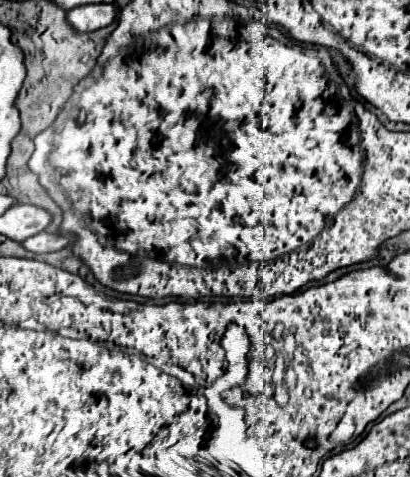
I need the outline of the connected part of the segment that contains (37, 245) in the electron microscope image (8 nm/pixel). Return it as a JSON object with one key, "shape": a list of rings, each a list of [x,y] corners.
{"shape":[[[41,232],[37,236],[31,236],[27,240],[21,242],[21,246],[29,252],[35,252],[35,254],[41,254],[41,252],[57,252],[61,248],[65,248],[69,244],[69,238],[61,238],[57,234],[47,234],[47,232]]]}

